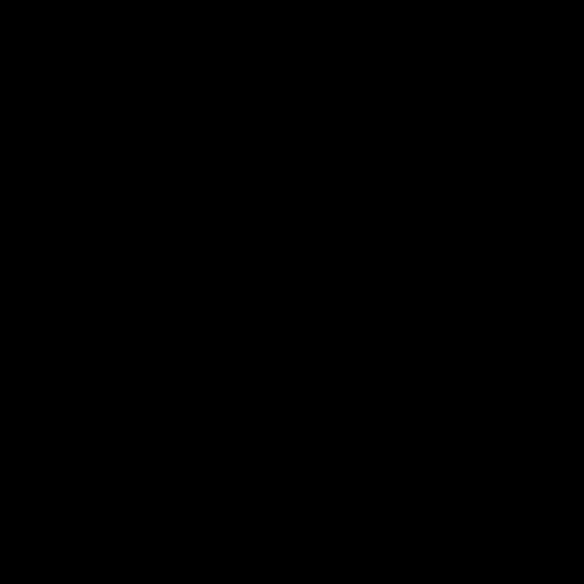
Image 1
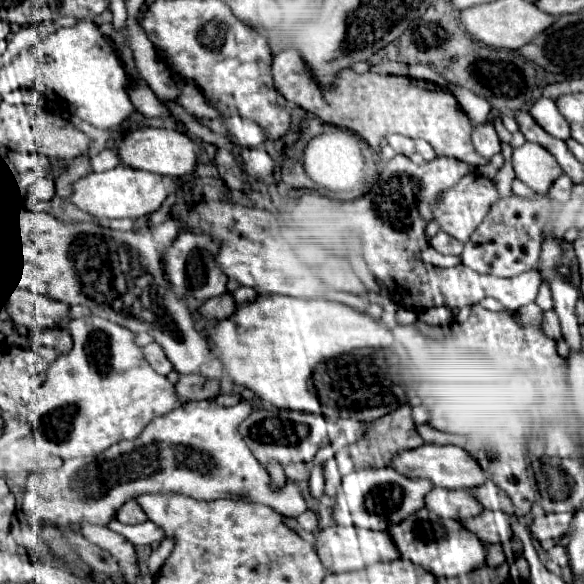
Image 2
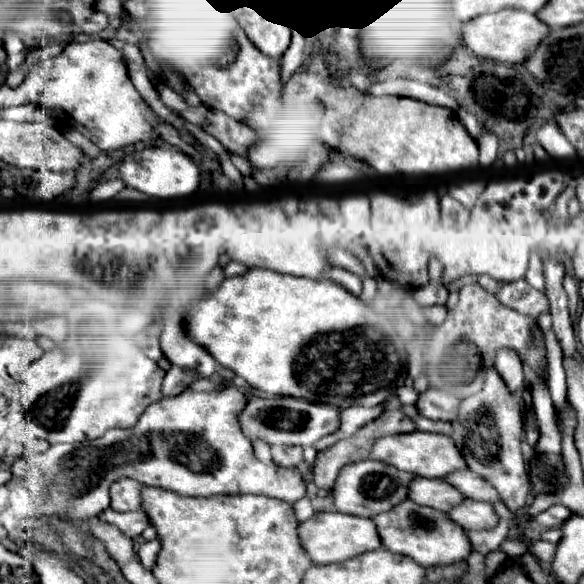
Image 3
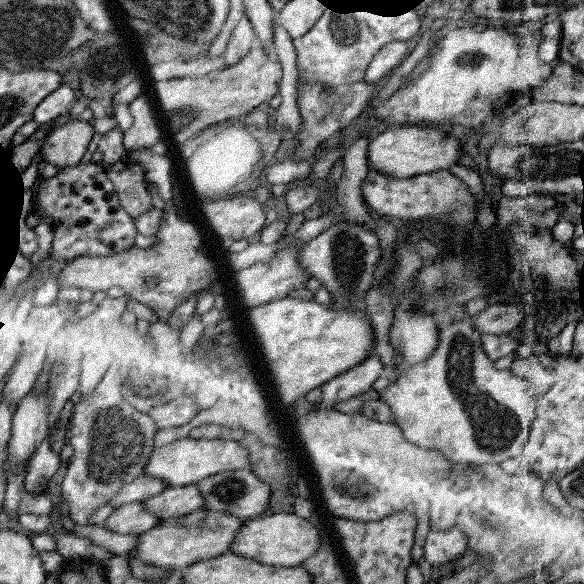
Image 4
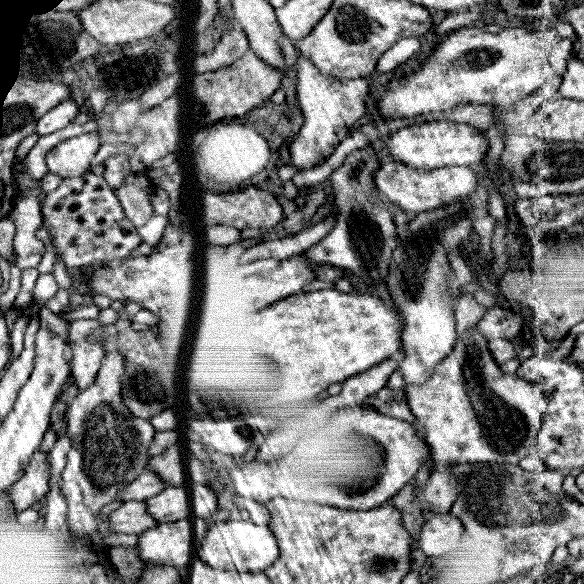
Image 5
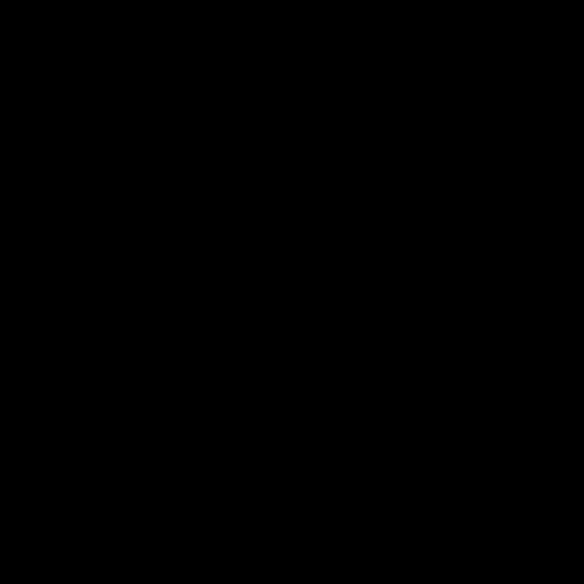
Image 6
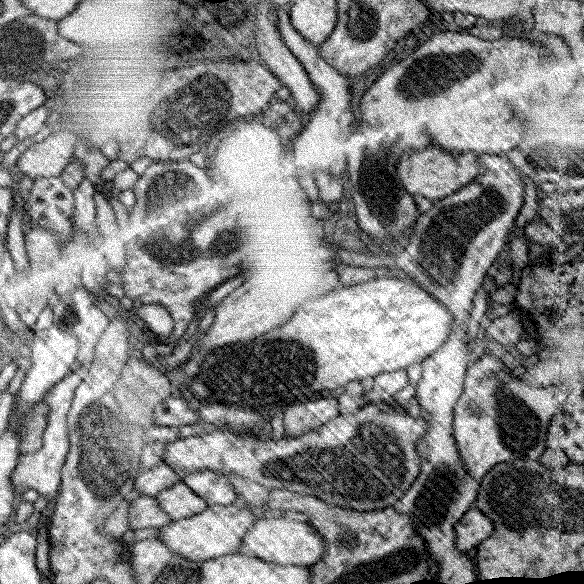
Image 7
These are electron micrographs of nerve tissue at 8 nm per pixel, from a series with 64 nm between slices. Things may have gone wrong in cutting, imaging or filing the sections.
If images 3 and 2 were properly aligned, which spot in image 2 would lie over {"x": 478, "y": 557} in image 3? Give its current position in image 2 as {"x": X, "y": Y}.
{"x": 486, "y": 564}

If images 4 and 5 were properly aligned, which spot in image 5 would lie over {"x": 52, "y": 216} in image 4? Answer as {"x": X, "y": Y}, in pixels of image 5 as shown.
{"x": 56, "y": 228}

